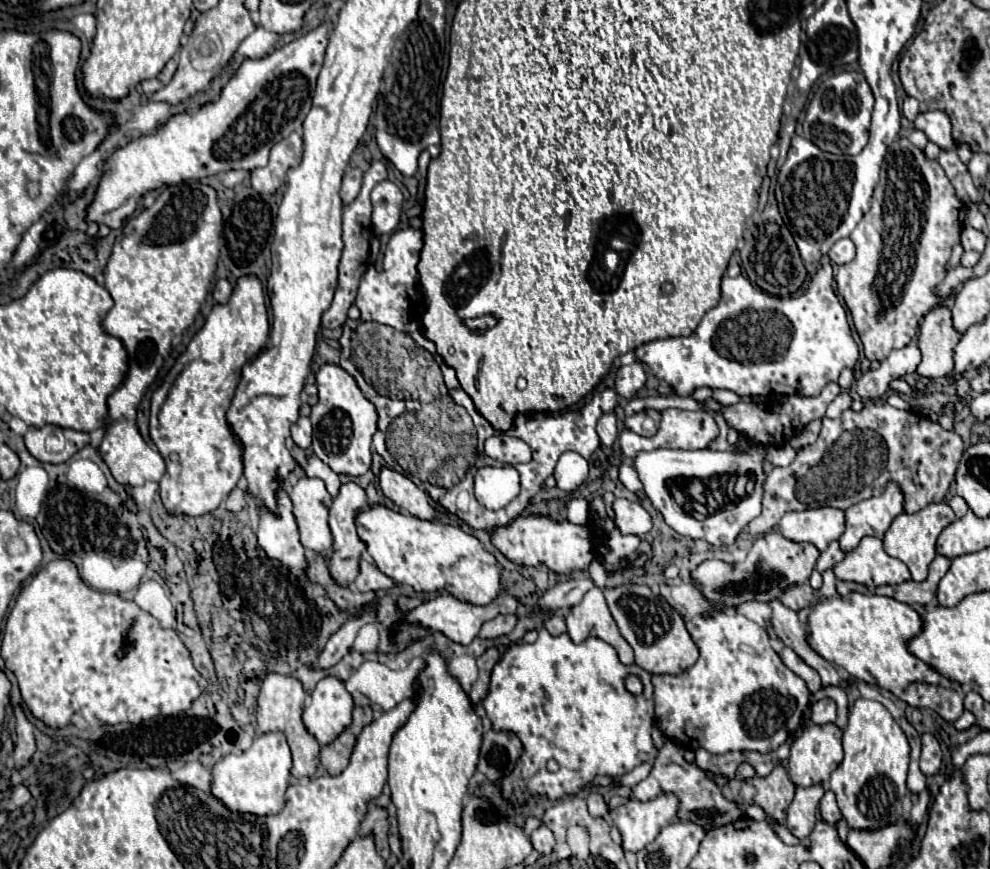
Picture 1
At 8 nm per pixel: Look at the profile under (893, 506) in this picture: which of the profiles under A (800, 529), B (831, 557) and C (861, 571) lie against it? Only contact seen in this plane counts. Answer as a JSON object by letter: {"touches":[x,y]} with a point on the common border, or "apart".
{"A":{"touches":[844,525]},"B":{"touches":[840,548]},"C":{"touches":[861,539]}}

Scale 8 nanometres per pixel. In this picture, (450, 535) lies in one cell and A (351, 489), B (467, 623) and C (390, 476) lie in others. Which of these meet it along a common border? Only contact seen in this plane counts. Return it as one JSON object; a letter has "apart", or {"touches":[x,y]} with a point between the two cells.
{"A":{"touches":[357,531]},"B":{"touches":[471,602]},"C":{"touches":[416,516]}}

